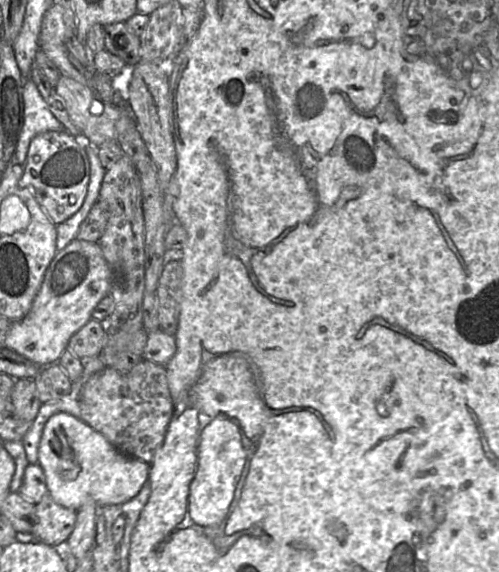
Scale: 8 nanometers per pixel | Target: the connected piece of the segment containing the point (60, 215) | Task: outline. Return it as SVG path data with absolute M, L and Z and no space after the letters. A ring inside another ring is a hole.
M48 131L36 135L29 147L23 168L23 183L33 192L35 199L49 219L60 225L82 207L90 182L90 160L85 146L67 131Z

